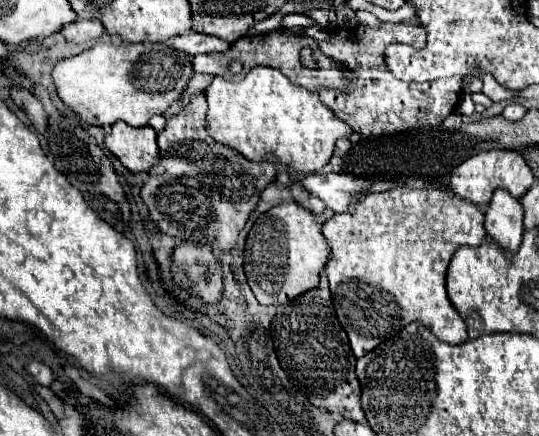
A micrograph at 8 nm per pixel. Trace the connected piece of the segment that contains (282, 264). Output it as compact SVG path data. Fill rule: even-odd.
M279 203L263 213L245 241L245 275L261 305L281 305L317 287L319 273L329 259L329 245L313 213L297 203Z

